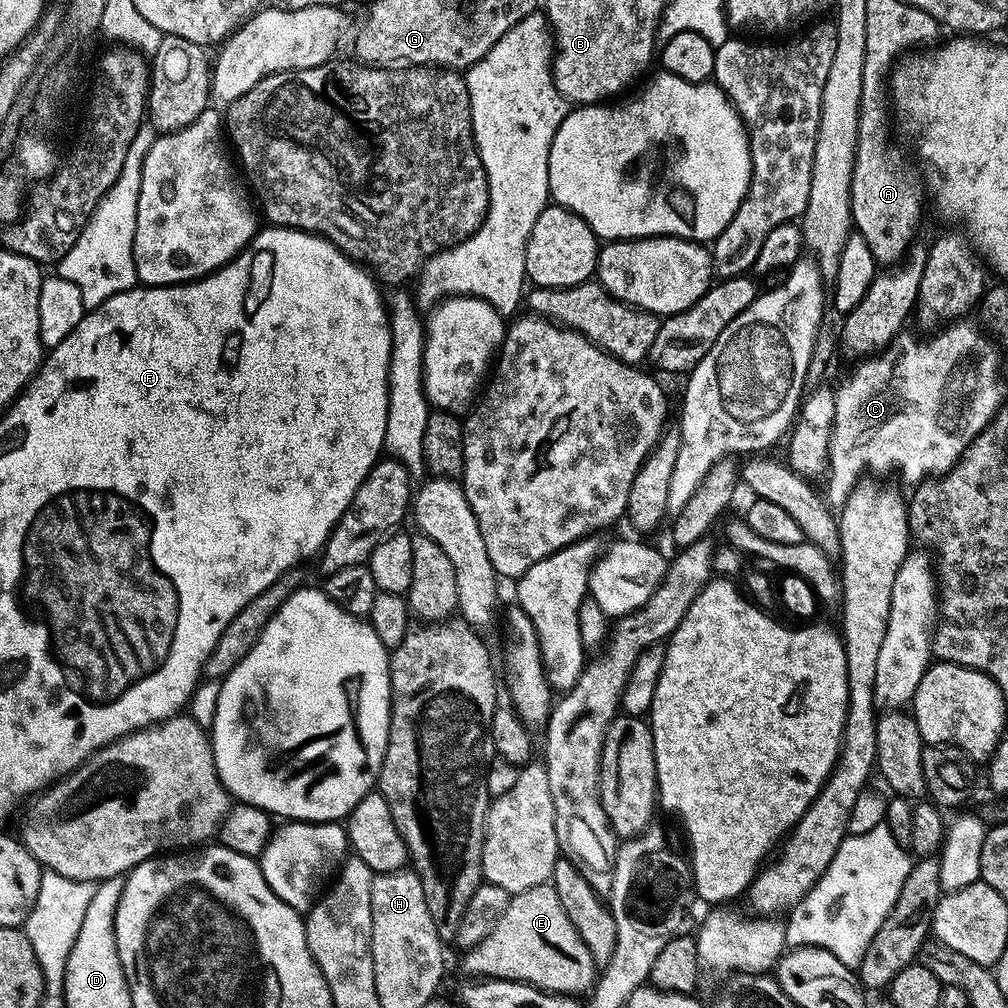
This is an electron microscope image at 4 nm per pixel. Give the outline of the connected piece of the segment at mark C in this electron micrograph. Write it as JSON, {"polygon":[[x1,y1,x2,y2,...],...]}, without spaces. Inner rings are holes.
{"polygon":[[972,318,954,319,941,327,937,336,929,335,929,340,900,336,879,354,861,359,857,363,860,365,840,385,835,385,836,401,826,469,829,505,844,505,852,489,861,483,863,476,860,475,867,468,872,472,897,472,904,476,909,486,943,476,959,462,970,442,986,430,1006,398,1004,384,1000,381,1001,349,995,339,977,324]]}

